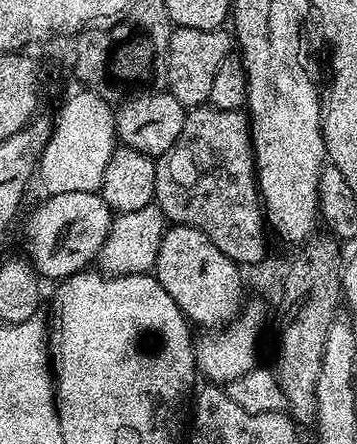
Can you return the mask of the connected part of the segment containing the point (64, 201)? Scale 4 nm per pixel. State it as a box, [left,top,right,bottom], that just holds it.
[25,191,114,281]

